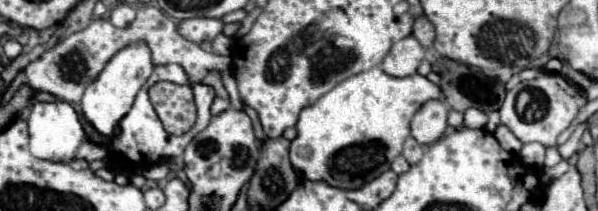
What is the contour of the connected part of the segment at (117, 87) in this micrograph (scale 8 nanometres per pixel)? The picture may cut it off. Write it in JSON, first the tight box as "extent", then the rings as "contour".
{"extent":[80,43,154,139],"contour":[[[134,43],[134,45],[118,51],[118,55],[114,55],[114,59],[110,59],[110,63],[102,71],[102,75],[86,87],[84,97],[80,101],[84,119],[88,123],[92,123],[92,127],[102,137],[110,139],[114,135],[118,123],[122,121],[122,117],[126,117],[128,111],[132,109],[134,97],[140,91],[140,87],[148,81],[152,69],[154,69],[154,65],[150,61],[150,49],[146,47],[146,43]]]}

